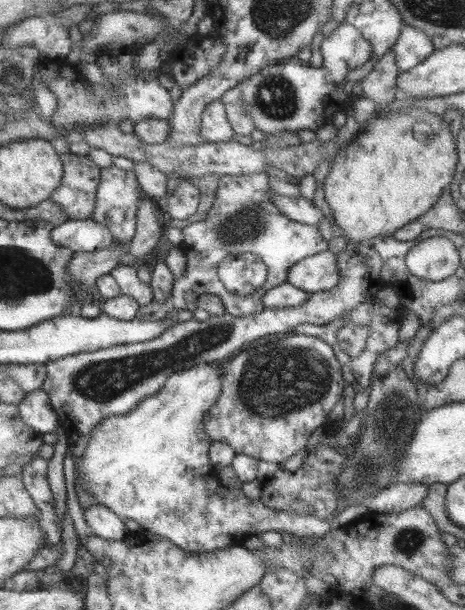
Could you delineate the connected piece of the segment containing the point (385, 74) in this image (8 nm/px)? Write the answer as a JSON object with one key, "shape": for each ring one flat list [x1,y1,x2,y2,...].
{"shape":[[389,49,377,60,373,70,360,80,363,89,362,97,371,99,380,107,387,105,387,103,393,103,396,100,397,77,400,72,395,61,395,51]]}

